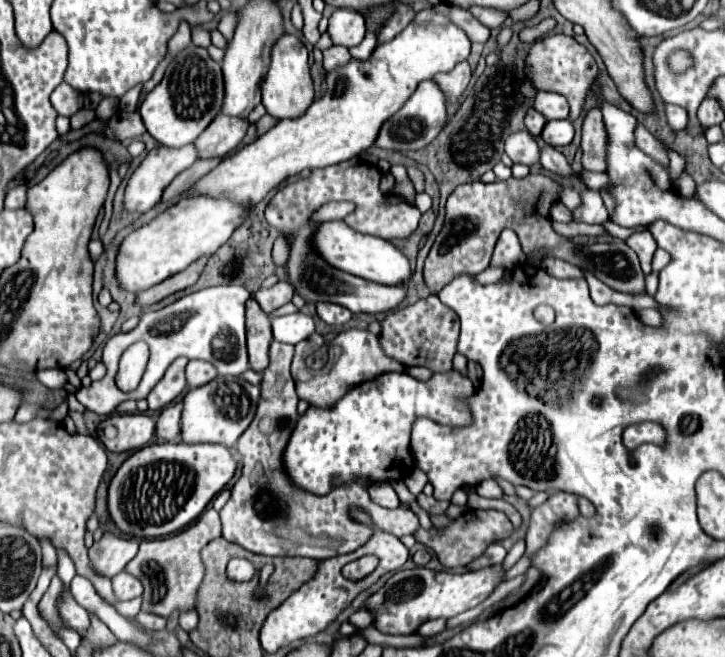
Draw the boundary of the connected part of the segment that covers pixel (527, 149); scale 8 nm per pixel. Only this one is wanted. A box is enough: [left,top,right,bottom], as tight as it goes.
[505,130,539,164]

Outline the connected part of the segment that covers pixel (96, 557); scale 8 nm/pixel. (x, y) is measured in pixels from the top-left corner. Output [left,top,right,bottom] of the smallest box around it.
[89,532,137,578]

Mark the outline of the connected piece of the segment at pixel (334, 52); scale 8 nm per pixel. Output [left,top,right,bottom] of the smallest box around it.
[323,45,353,72]

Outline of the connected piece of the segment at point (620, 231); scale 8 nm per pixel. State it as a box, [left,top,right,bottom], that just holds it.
[601,222,645,240]

